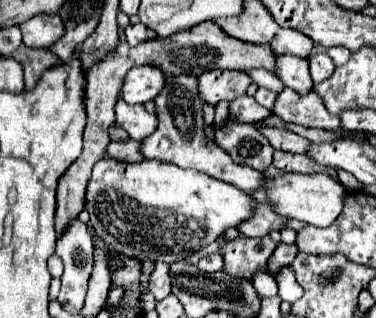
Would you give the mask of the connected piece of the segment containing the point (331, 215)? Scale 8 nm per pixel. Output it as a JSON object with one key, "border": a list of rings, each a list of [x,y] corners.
{"border":[[[287,173],[287,175],[279,175],[279,177],[269,179],[267,189],[255,191],[255,193],[251,193],[251,197],[259,203],[265,203],[265,201],[271,203],[275,207],[275,211],[285,215],[285,217],[307,221],[309,225],[315,225],[315,227],[327,227],[339,217],[347,193],[349,193],[349,189],[341,181],[337,181],[329,175],[323,175],[323,173],[313,173],[313,175]]]}

